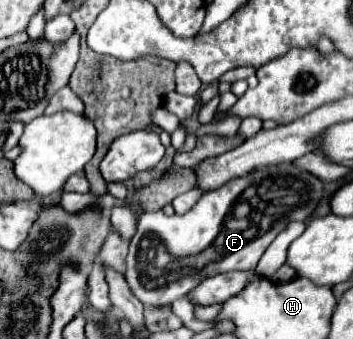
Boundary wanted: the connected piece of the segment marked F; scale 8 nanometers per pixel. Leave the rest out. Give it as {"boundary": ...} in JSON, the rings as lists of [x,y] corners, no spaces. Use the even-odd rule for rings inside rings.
{"boundary":[[[275,164],[249,172],[243,178],[233,178],[221,188],[207,192],[199,198],[199,202],[183,216],[173,214],[165,216],[159,212],[147,212],[137,222],[137,232],[131,238],[125,280],[145,306],[165,306],[177,298],[185,298],[191,288],[197,288],[207,276],[217,276],[221,272],[231,270],[255,270],[259,258],[269,248],[279,232],[287,228],[289,222],[299,220],[305,222],[313,216],[315,208],[323,198],[323,180],[313,176],[307,170],[297,168],[295,164]]]}

